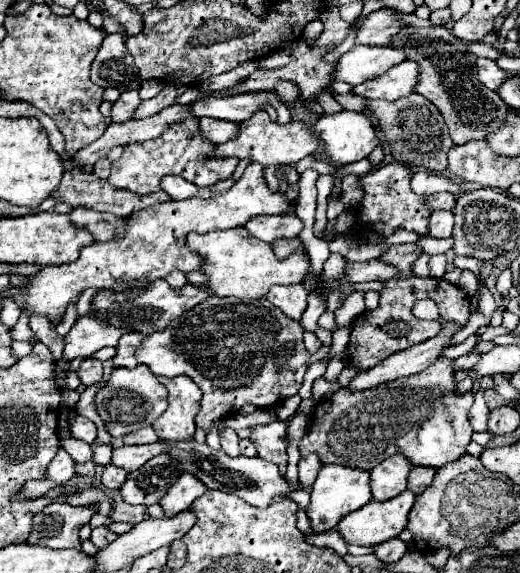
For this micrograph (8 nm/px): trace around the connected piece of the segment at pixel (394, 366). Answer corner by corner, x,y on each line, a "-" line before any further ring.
445,322
441,326
443,328
441,328
439,336
435,336
423,344
415,344
403,352
391,354
387,360
379,362
375,368
359,372
353,378
353,382
349,384
349,388
351,390
367,390
377,384
397,380
401,376
417,374
417,372
429,368
431,364
435,364
435,360
441,356
443,348
451,346
451,338
459,330
463,330
463,324
455,324
455,322

